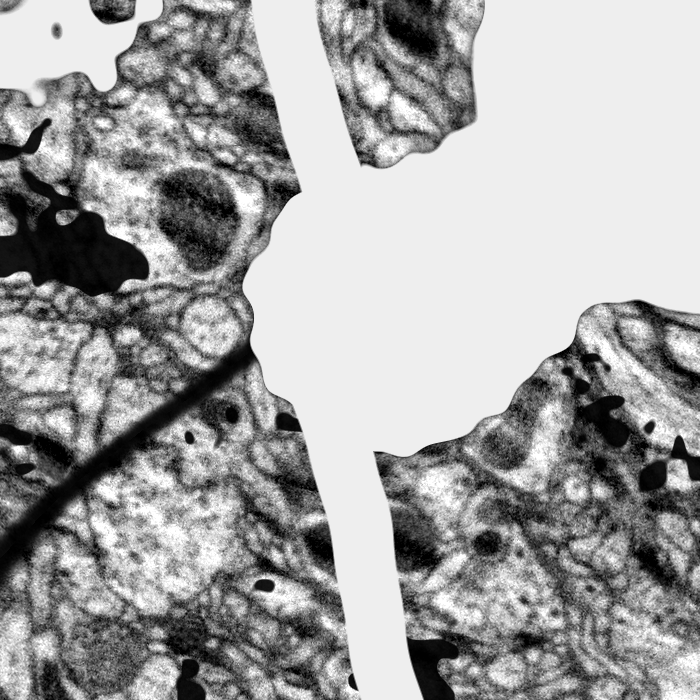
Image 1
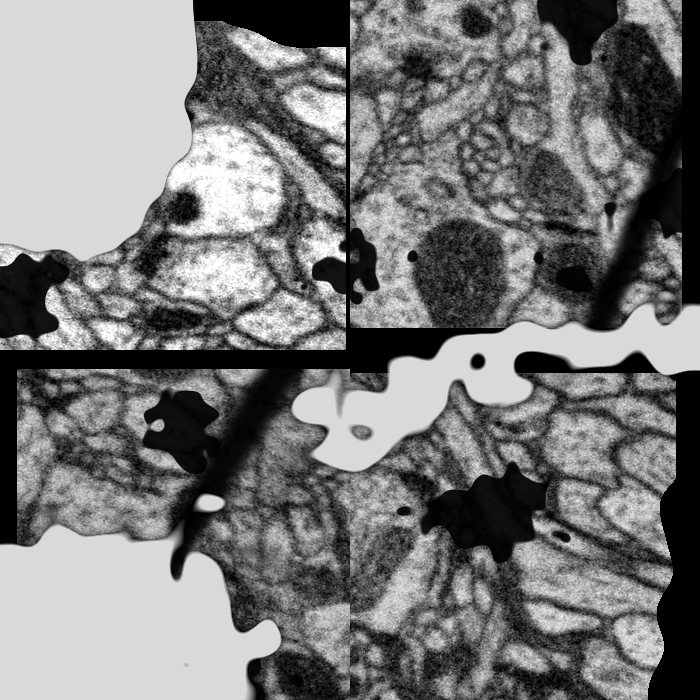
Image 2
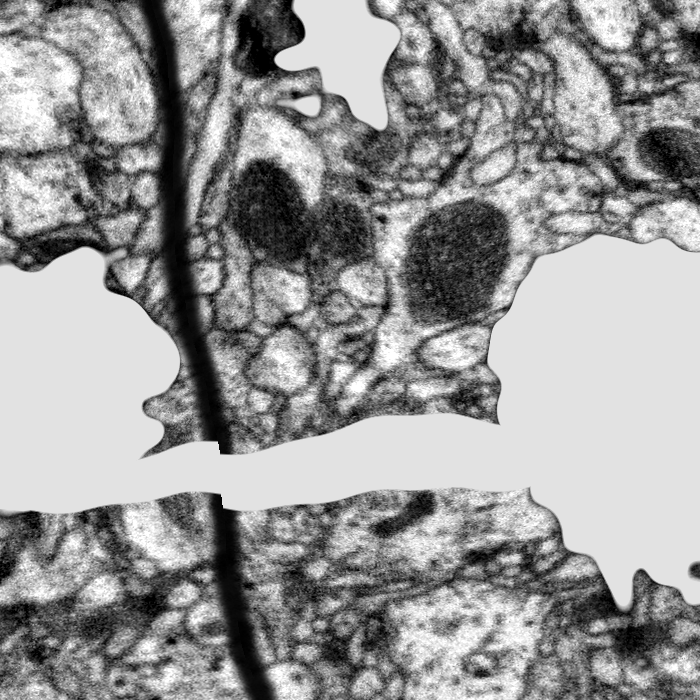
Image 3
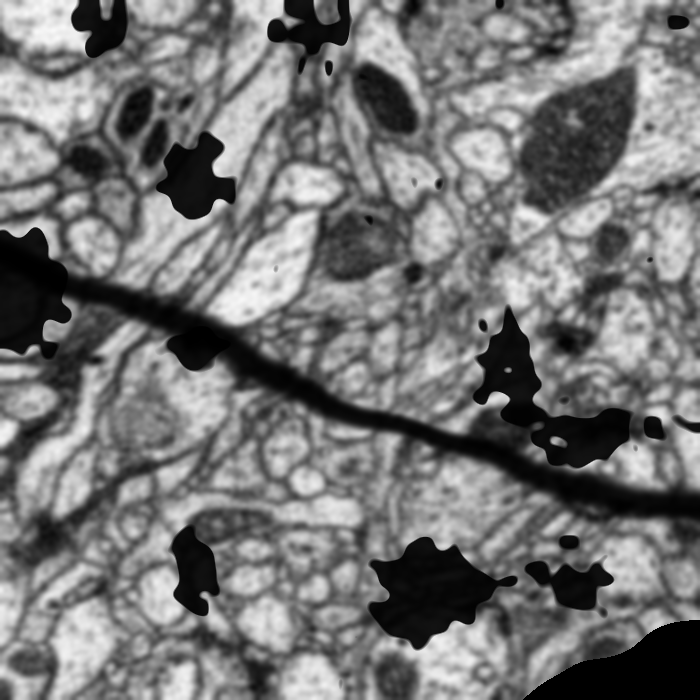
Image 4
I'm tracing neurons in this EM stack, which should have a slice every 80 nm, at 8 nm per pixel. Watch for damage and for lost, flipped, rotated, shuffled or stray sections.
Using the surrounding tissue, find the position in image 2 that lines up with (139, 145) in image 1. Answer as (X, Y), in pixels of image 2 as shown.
(416, 199)

